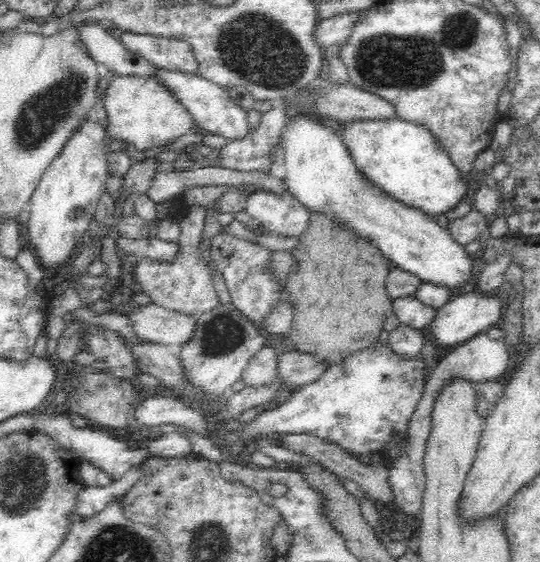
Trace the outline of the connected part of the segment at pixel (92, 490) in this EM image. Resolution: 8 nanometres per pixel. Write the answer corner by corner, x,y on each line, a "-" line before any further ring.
141,464
129,469
120,479
112,480
105,486
85,486
85,489
81,489
81,493
77,495
76,513
83,519
97,516
104,511
110,501
125,494
140,477

